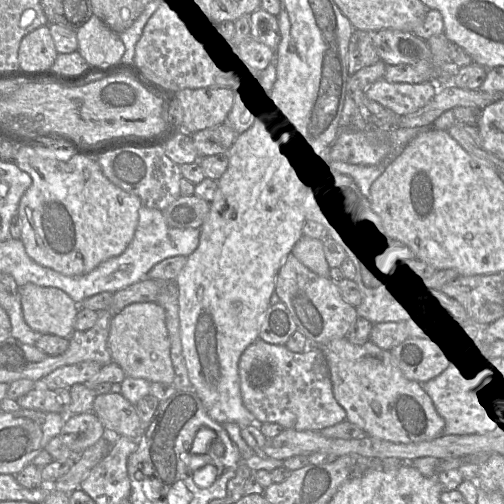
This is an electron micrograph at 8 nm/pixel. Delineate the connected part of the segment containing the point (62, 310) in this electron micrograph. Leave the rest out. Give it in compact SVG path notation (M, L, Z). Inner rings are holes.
M27 283L19 288L23 316L37 334L70 338L79 306L63 290Z

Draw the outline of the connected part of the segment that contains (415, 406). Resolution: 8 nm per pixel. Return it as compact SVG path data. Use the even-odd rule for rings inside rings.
M347 338L335 339L326 343L325 345L311 345L311 346L321 346L321 349L324 352L330 372L333 394L338 404L346 411L346 420L355 424L359 428L363 429L366 435L394 443L408 444L408 443L417 443L422 441L430 441L443 434L445 421L437 413L431 398L424 391L420 383L405 378L400 368L396 364L396 360L392 357L390 351L379 348L370 340L363 345L355 345L350 343Z

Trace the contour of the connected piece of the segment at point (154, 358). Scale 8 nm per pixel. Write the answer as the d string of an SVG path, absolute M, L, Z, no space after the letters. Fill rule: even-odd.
M133 303L114 315L110 324L108 349L113 362L124 370L126 376L142 378L150 383L173 384L175 372L170 355L166 313L158 303Z

